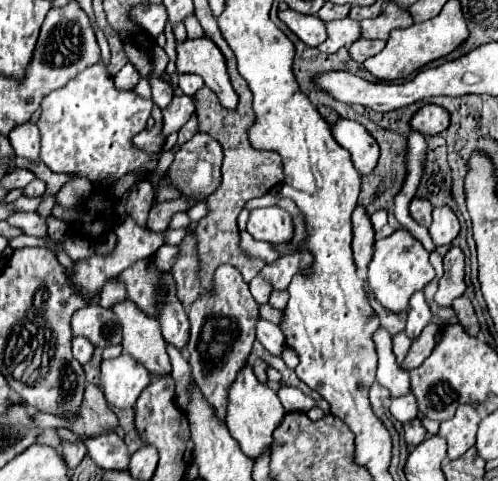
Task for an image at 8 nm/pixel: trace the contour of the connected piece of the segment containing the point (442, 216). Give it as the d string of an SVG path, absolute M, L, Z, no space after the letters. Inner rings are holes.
M442 206L442 208L434 208L432 224L430 224L428 230L430 230L434 244L444 246L444 244L450 244L458 236L460 224L458 224L456 214L450 208Z

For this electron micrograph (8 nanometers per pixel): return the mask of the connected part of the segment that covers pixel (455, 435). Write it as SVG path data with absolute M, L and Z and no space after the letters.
M458 406L454 418L440 424L438 436L448 442L448 460L456 460L468 448L476 444L476 430L480 424L480 414L476 406Z

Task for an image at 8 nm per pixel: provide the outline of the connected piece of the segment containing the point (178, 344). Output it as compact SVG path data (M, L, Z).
M166 274L166 304L160 308L158 314L158 322L162 326L162 336L168 344L172 344L178 350L184 350L188 344L188 316L180 304L180 300L176 298L176 284L172 274Z

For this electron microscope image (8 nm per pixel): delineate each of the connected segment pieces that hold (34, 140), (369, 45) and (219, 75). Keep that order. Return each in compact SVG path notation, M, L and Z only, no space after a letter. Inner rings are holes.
M26 122L22 126L16 126L8 134L8 140L10 140L16 156L24 156L28 160L40 158L40 132L38 132L36 124Z
M360 38L356 40L352 46L350 46L350 56L356 60L356 62L364 62L366 58L378 54L382 48L384 48L386 42L382 40L368 40L368 38Z
M186 38L184 42L176 42L176 70L178 72L192 72L202 76L204 84L210 86L218 98L220 104L226 108L236 108L238 94L234 92L228 72L226 72L226 60L218 46L210 42L210 38Z

